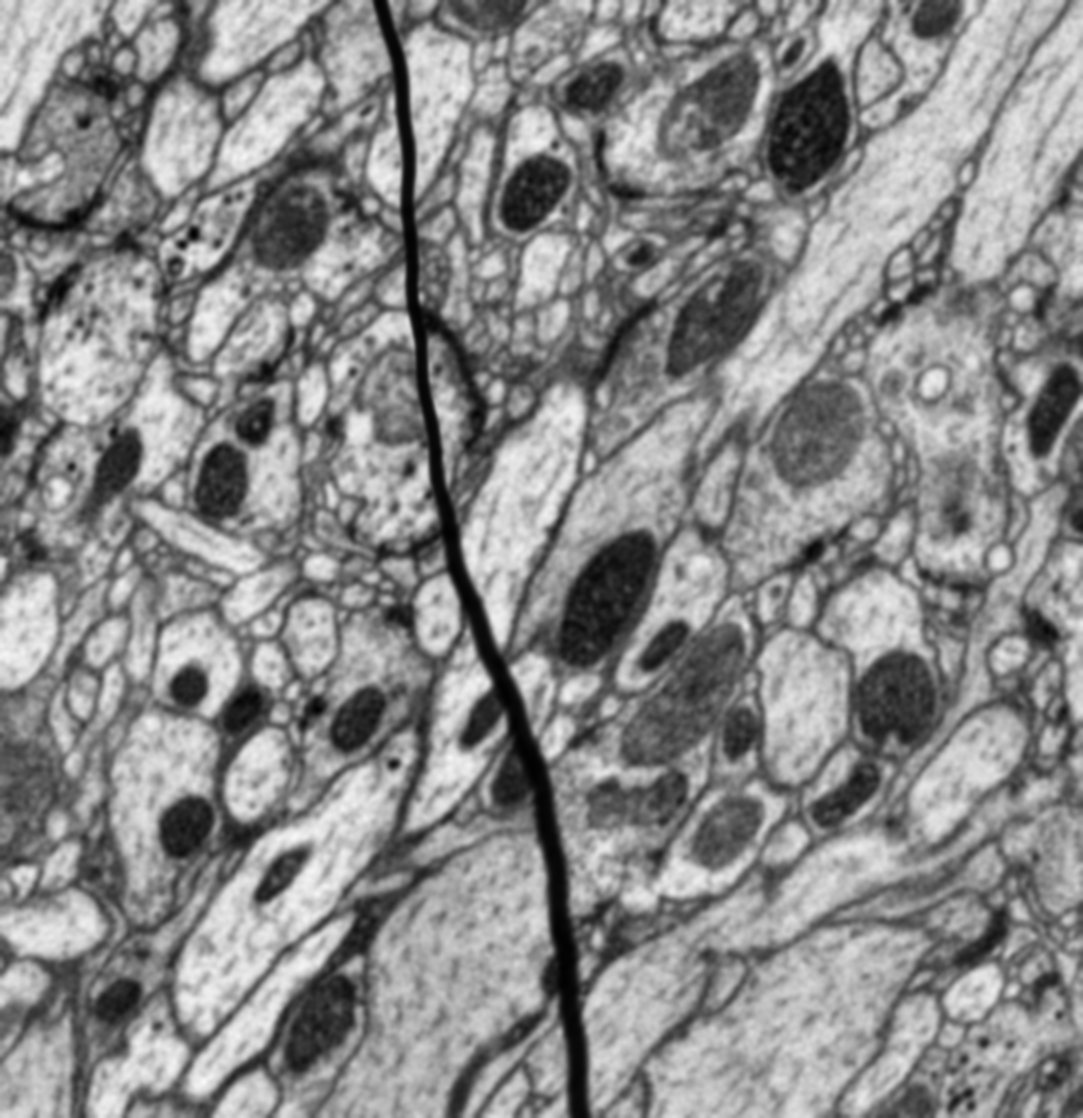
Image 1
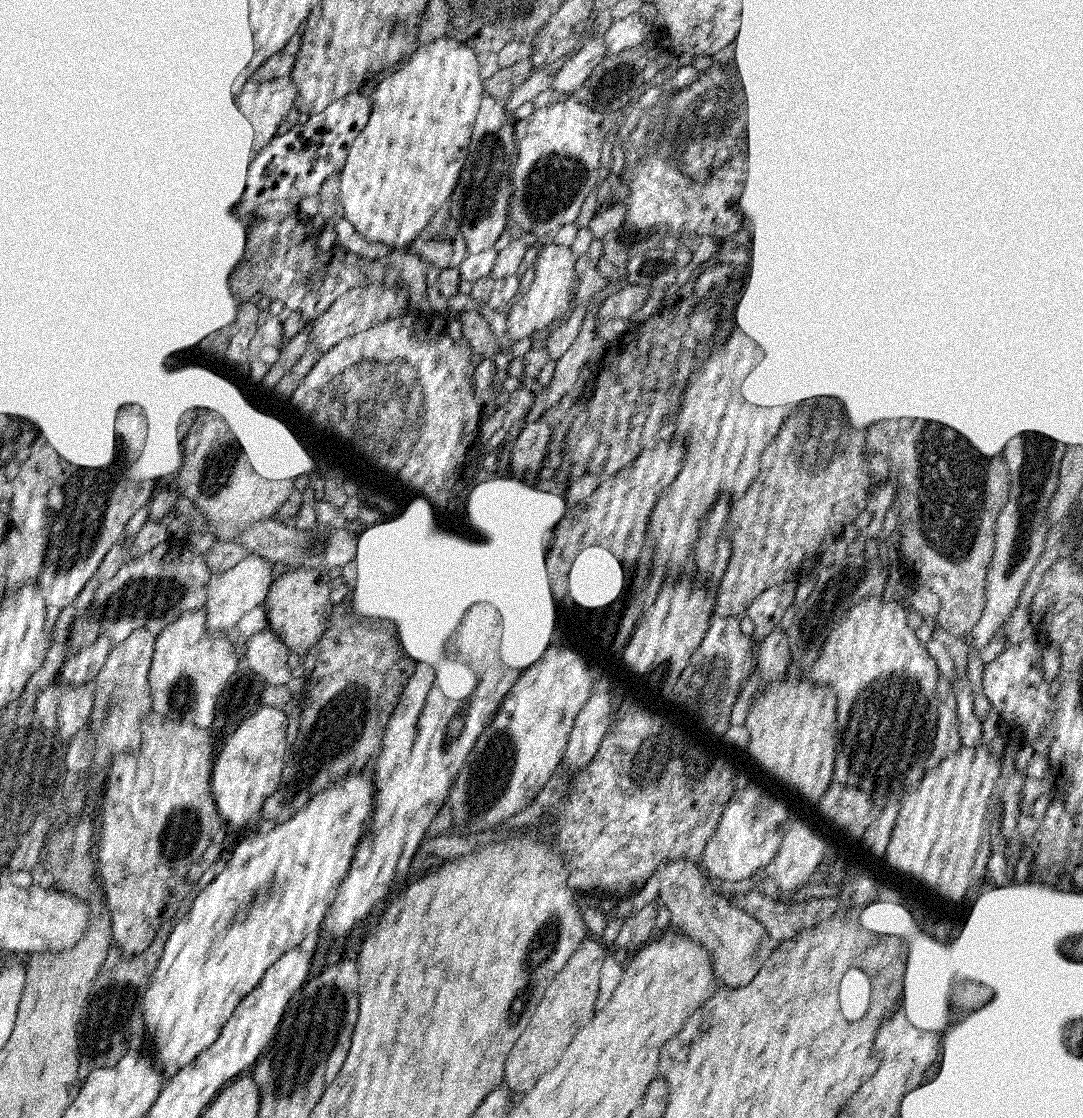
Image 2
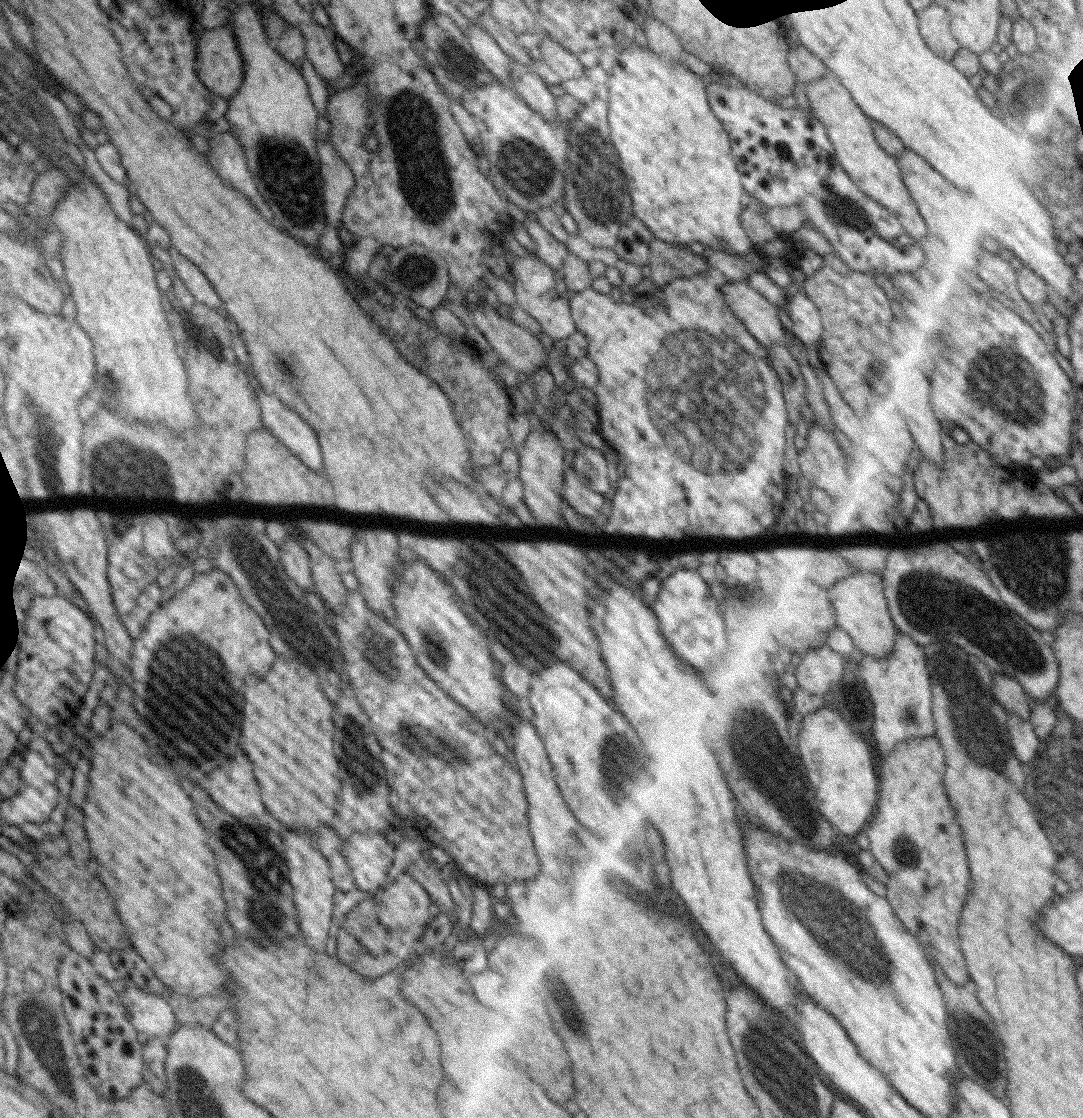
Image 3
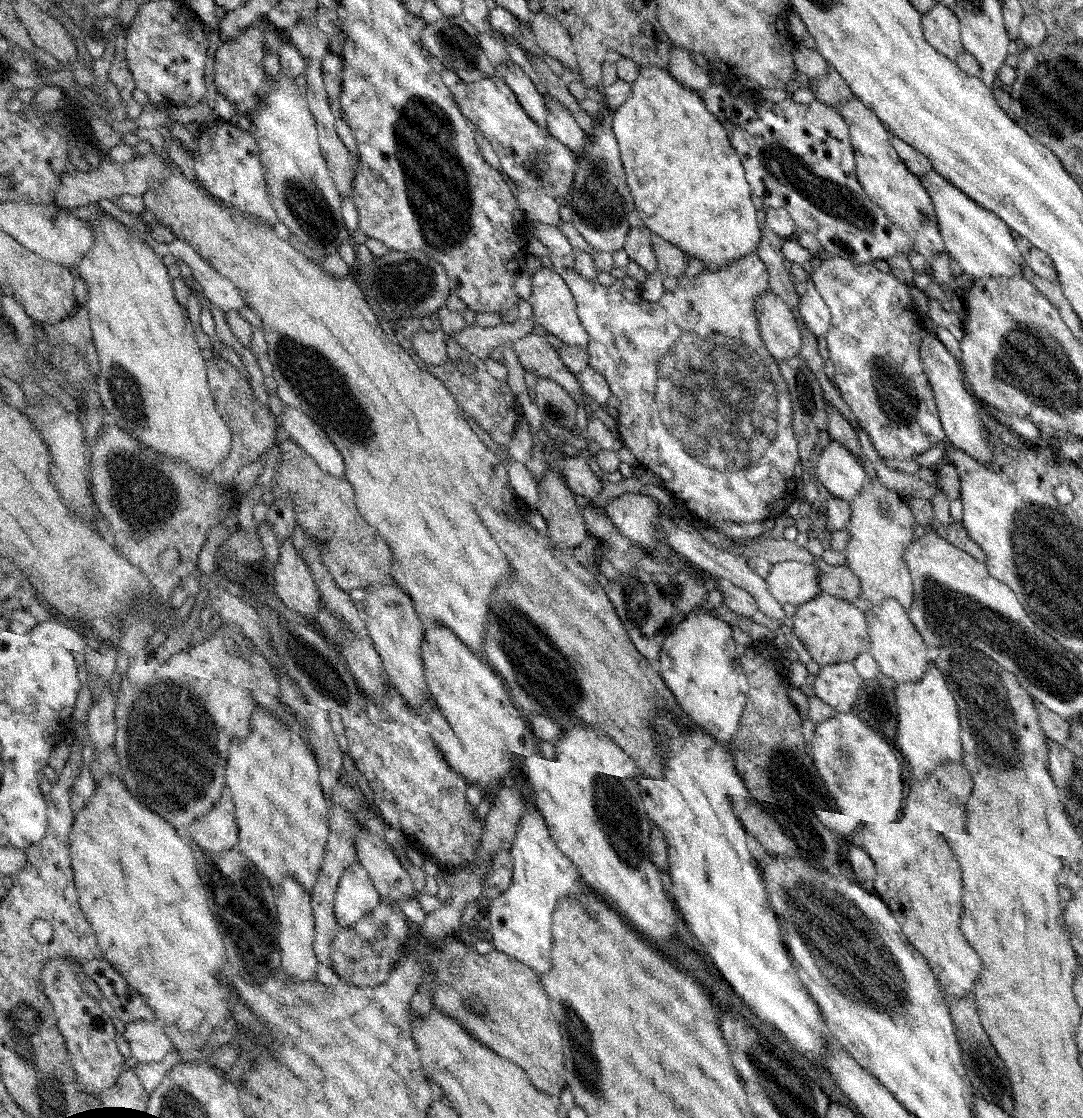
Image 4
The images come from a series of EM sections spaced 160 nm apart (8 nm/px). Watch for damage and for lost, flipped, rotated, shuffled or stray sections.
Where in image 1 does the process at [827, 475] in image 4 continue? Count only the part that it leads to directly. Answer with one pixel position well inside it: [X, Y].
[312, 393]

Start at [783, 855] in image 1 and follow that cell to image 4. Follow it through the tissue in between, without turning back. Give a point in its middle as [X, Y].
[296, 959]

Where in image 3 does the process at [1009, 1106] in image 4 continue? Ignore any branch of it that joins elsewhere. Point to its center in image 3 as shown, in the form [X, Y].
[978, 1054]

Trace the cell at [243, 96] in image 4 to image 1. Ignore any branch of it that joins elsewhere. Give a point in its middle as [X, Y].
[877, 73]

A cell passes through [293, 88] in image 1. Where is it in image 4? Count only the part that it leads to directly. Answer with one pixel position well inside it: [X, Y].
[896, 191]

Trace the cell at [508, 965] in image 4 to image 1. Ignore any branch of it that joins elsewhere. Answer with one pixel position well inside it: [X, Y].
[556, 1061]

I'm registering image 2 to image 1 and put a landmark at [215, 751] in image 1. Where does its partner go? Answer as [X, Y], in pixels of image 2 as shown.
[212, 741]

